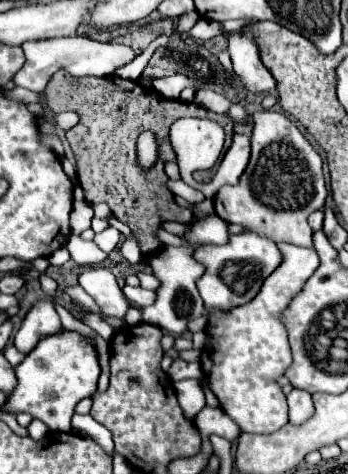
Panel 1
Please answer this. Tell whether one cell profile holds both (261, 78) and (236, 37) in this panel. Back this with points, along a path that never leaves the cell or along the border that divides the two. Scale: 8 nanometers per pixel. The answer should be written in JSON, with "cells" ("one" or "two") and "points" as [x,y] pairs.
{"cells":"one","points":[[241,60]]}

